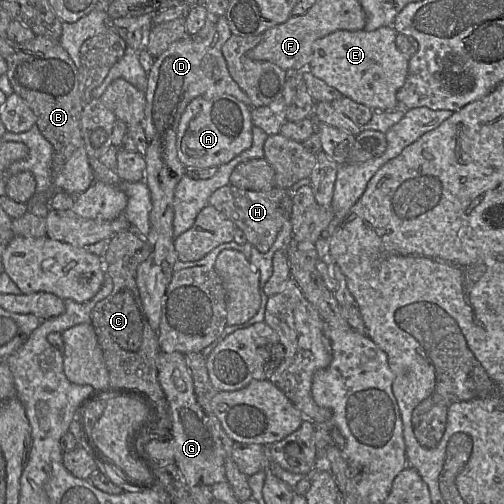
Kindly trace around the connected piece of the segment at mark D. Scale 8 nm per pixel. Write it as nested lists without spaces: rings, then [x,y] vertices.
[[[223,16],[203,40],[186,36],[172,43],[155,58],[148,73],[140,64],[139,50],[131,49],[126,44],[126,51],[122,58],[111,67],[102,84],[92,91],[93,98],[101,98],[111,82],[122,78],[138,90],[145,92],[146,107],[142,124],[147,141],[147,152],[144,156],[146,162],[144,181],[149,188],[152,201],[151,227],[145,240],[150,247],[150,254],[138,266],[136,284],[148,323],[156,332],[160,326],[163,297],[174,275],[174,264],[178,260],[174,247],[173,201],[175,188],[186,173],[186,167],[179,160],[176,148],[181,116],[188,104],[198,97],[211,99],[220,95],[228,95],[250,106],[249,97],[231,77],[222,54],[222,46],[231,36],[229,24]]]

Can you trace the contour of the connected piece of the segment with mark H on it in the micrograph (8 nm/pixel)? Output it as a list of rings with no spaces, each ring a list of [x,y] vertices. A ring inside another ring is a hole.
[[[227,185],[217,189],[208,204],[232,221],[245,234],[247,242],[261,253],[270,250],[285,222],[290,220],[292,210],[291,190],[277,187],[256,192]]]

